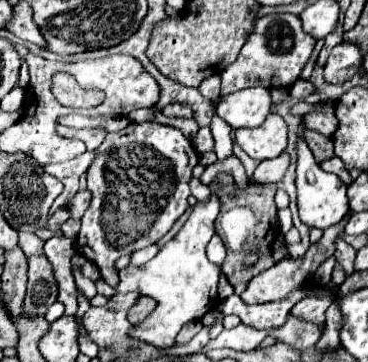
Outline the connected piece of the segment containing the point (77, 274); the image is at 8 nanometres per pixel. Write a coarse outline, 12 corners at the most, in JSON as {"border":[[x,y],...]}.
{"border":[[72,269],[77,288],[88,300],[97,294],[95,284],[80,269]]}

